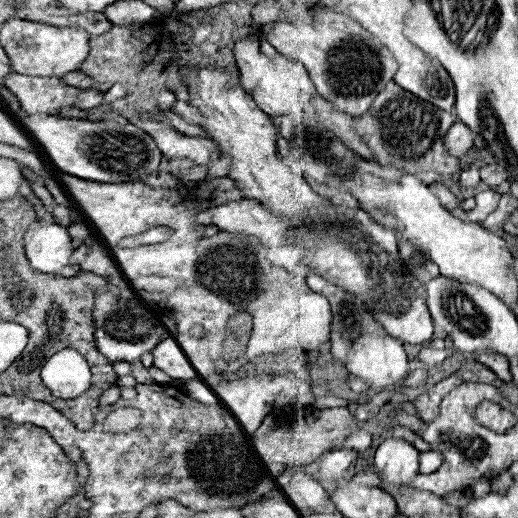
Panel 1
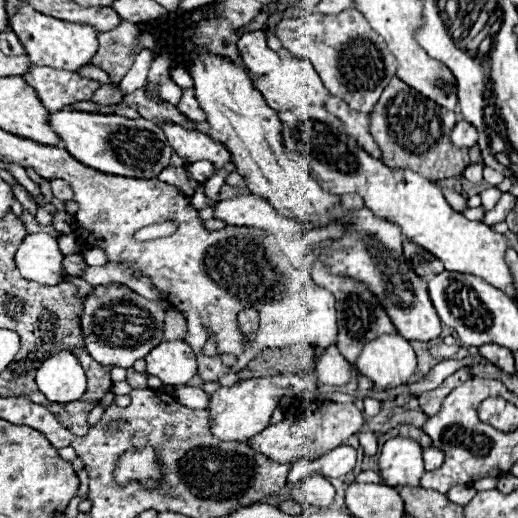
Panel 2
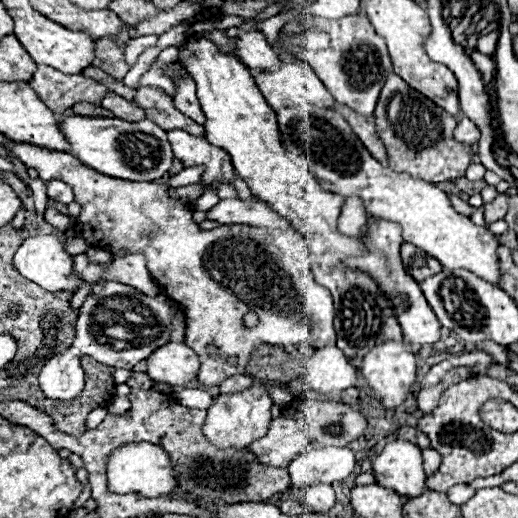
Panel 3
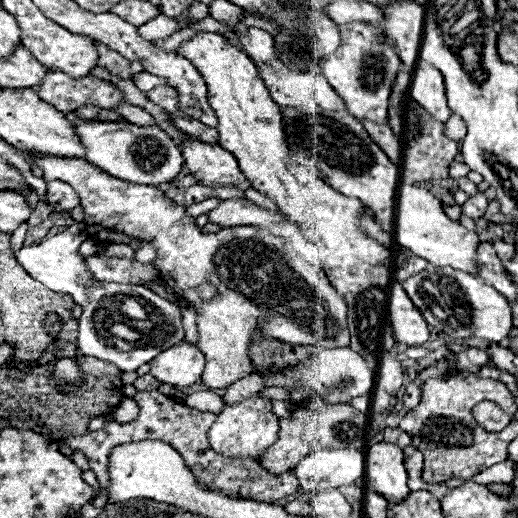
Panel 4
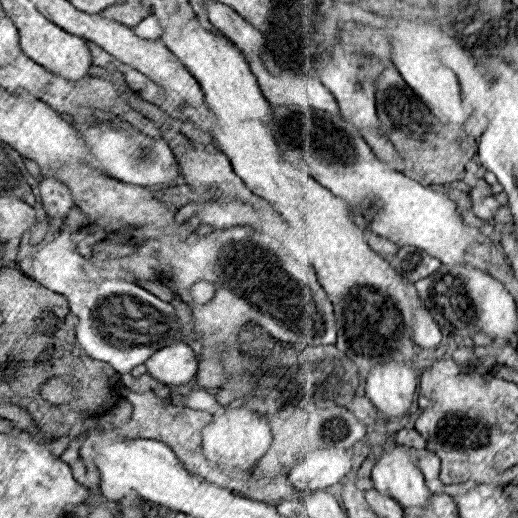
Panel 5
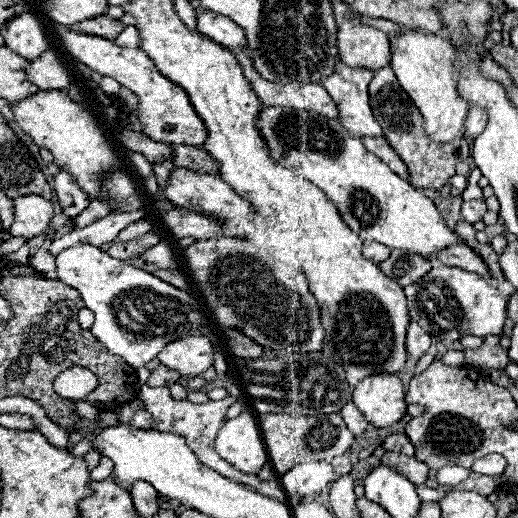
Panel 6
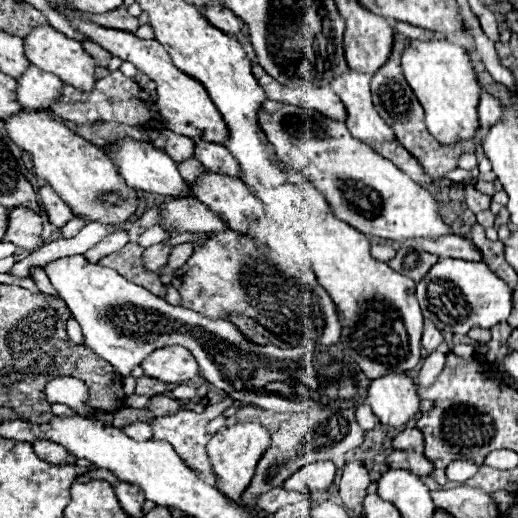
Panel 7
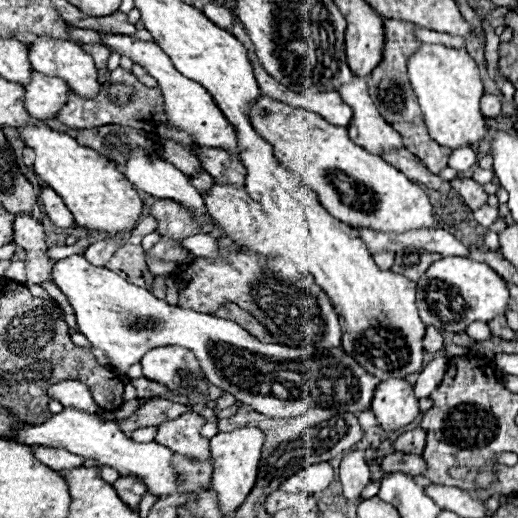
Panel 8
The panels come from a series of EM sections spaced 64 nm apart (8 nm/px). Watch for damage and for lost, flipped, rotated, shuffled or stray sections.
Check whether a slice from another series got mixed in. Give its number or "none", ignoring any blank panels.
none

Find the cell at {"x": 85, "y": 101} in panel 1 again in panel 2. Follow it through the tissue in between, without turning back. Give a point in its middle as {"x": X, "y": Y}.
{"x": 107, "y": 95}

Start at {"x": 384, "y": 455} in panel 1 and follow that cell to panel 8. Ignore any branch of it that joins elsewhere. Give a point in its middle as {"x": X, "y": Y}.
{"x": 419, "y": 512}

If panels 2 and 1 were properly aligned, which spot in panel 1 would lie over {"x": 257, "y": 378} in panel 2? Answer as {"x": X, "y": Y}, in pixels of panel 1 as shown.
{"x": 248, "y": 384}

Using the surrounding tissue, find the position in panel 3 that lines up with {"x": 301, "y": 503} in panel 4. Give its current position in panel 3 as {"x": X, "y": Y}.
{"x": 294, "y": 502}

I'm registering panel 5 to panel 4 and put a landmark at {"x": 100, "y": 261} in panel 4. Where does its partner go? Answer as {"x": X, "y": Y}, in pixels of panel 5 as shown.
{"x": 96, "y": 261}

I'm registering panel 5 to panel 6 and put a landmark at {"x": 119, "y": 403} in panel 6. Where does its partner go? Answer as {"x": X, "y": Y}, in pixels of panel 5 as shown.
{"x": 105, "y": 410}

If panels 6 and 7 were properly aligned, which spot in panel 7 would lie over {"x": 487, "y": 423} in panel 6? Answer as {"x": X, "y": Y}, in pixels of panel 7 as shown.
{"x": 497, "y": 418}

